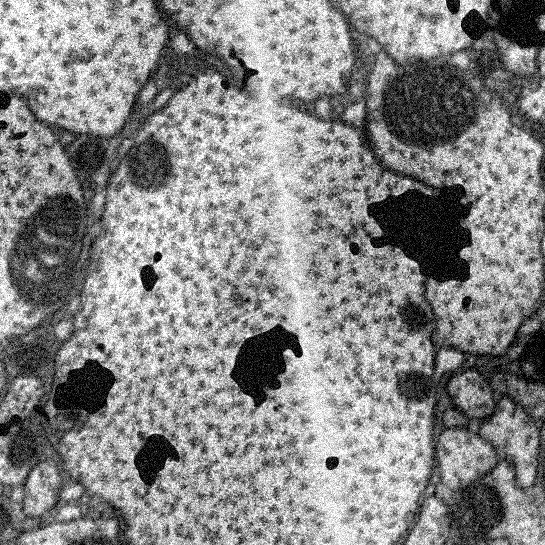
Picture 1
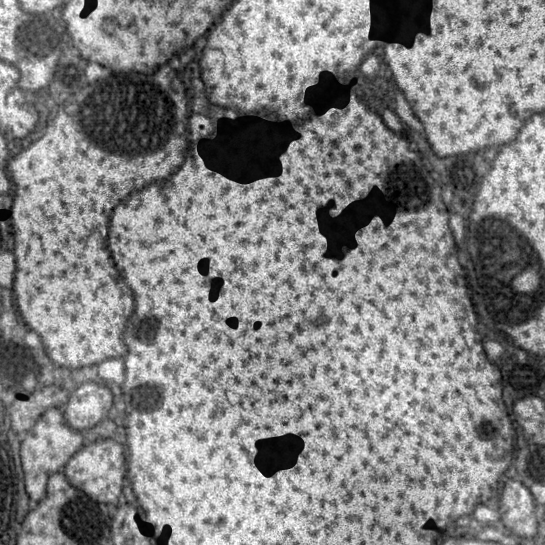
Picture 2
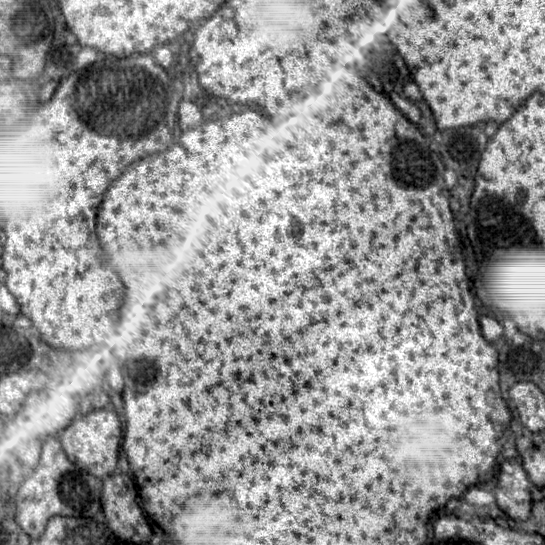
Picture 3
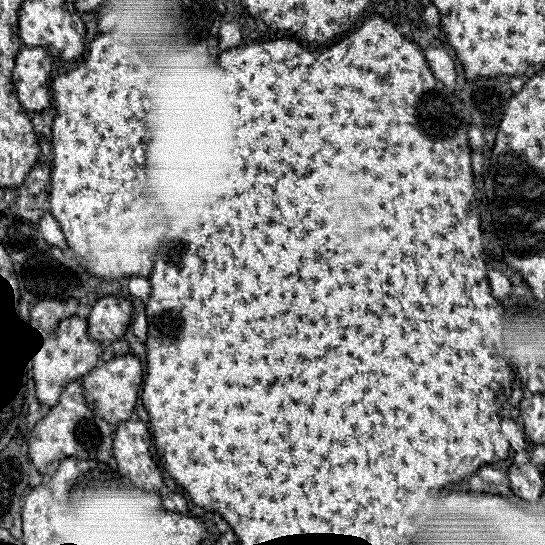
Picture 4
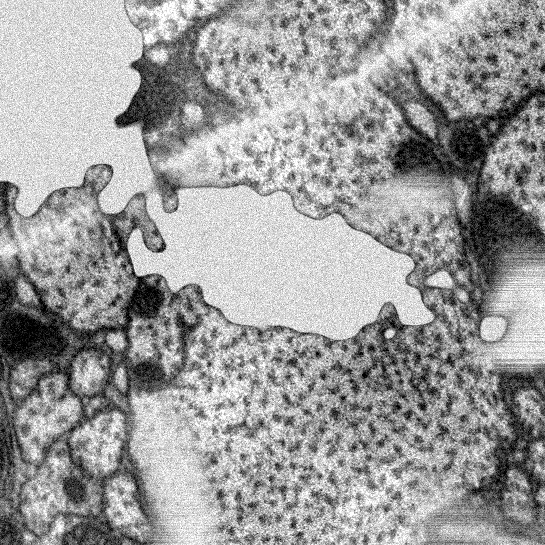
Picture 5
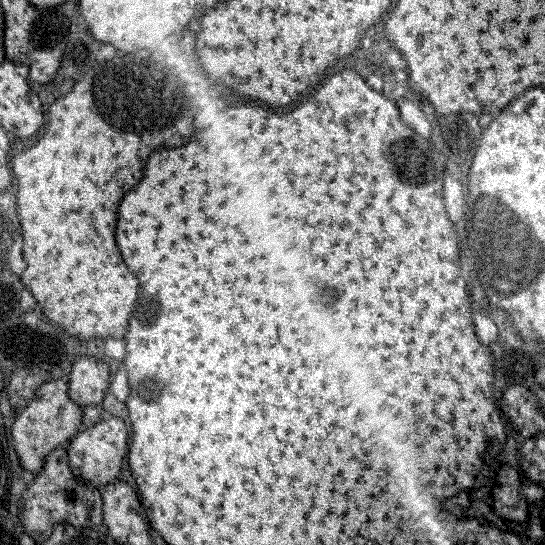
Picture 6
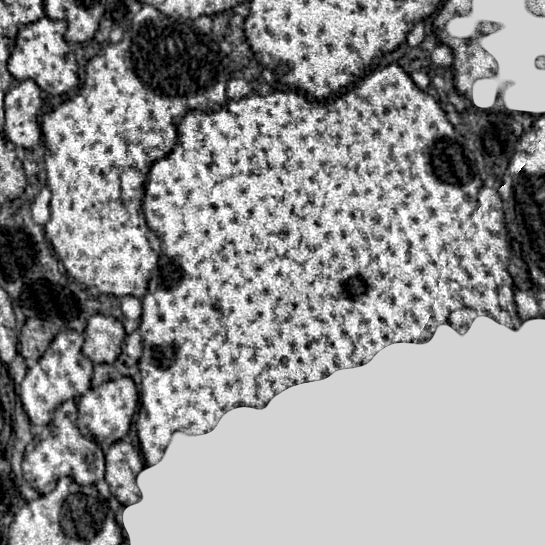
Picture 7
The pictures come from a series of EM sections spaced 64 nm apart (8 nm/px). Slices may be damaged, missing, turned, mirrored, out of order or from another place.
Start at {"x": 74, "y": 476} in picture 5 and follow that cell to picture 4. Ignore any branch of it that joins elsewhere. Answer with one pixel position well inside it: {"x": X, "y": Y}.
{"x": 71, "y": 430}

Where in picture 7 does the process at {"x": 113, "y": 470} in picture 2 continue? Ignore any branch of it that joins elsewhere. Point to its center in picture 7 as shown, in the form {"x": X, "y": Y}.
{"x": 105, "y": 414}

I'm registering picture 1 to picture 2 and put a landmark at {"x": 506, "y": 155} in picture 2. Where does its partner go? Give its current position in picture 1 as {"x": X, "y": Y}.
{"x": 45, "y": 135}

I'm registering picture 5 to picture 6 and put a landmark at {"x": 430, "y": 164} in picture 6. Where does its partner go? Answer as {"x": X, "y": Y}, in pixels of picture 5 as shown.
{"x": 441, "y": 167}

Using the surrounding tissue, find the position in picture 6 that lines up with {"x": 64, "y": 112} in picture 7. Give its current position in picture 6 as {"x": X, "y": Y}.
{"x": 34, "y": 156}

